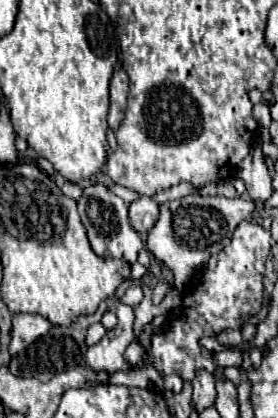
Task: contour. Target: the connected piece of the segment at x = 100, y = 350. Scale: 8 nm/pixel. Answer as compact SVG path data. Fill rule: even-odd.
M119 303L117 317L119 317L119 325L113 331L109 331L99 341L99 345L93 345L87 349L85 367L89 371L95 371L95 373L105 371L111 375L115 371L125 369L123 353L133 341L133 307Z

